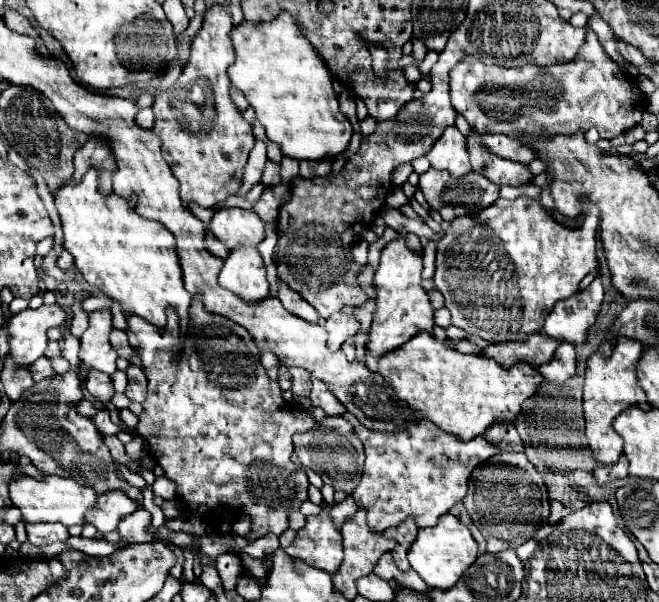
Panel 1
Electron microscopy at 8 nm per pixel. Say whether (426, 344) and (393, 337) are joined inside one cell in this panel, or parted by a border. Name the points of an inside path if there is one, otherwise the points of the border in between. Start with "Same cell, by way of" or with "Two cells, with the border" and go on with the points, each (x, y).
Two cells, with the border (384, 355), (397, 351), (397, 348), (412, 340), (413, 336), (416, 336), (419, 332), (431, 333)

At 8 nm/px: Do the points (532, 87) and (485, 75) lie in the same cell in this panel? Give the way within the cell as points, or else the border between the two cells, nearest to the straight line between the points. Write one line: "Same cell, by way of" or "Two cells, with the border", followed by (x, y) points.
Same cell, by way of (509, 80)

